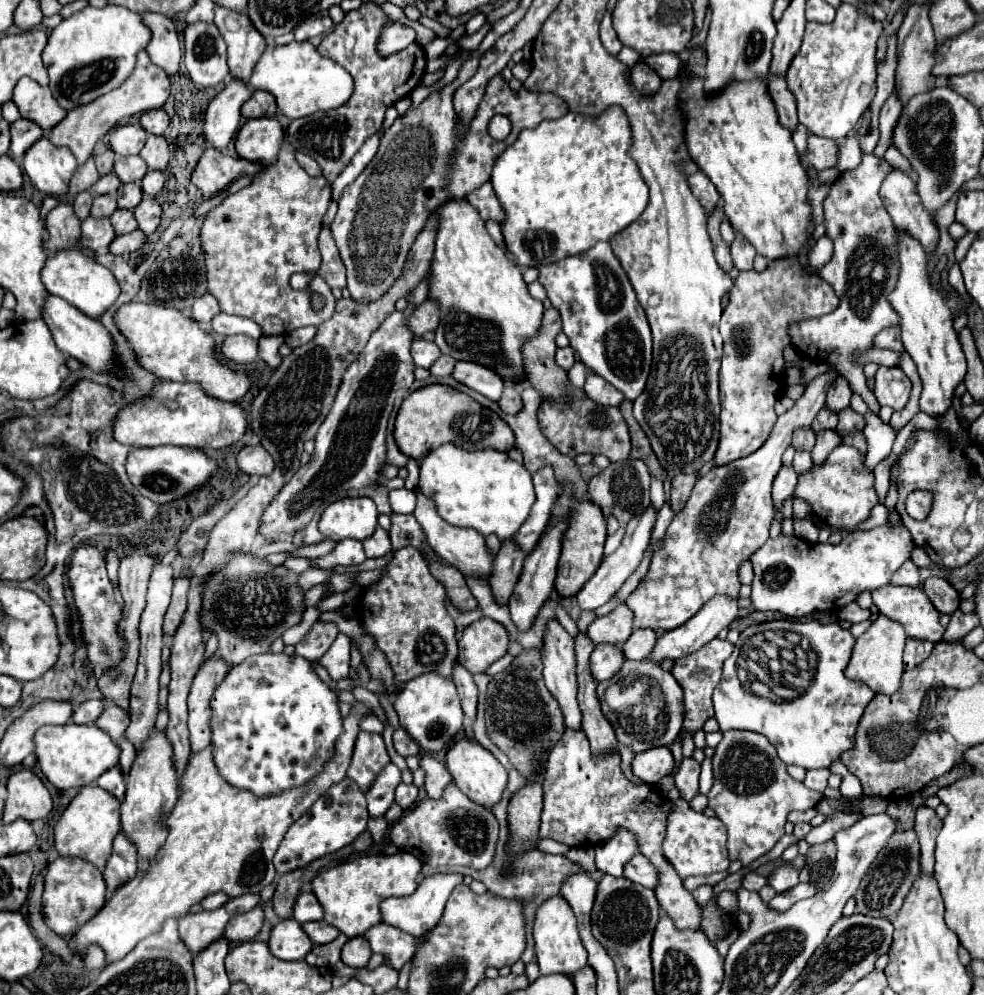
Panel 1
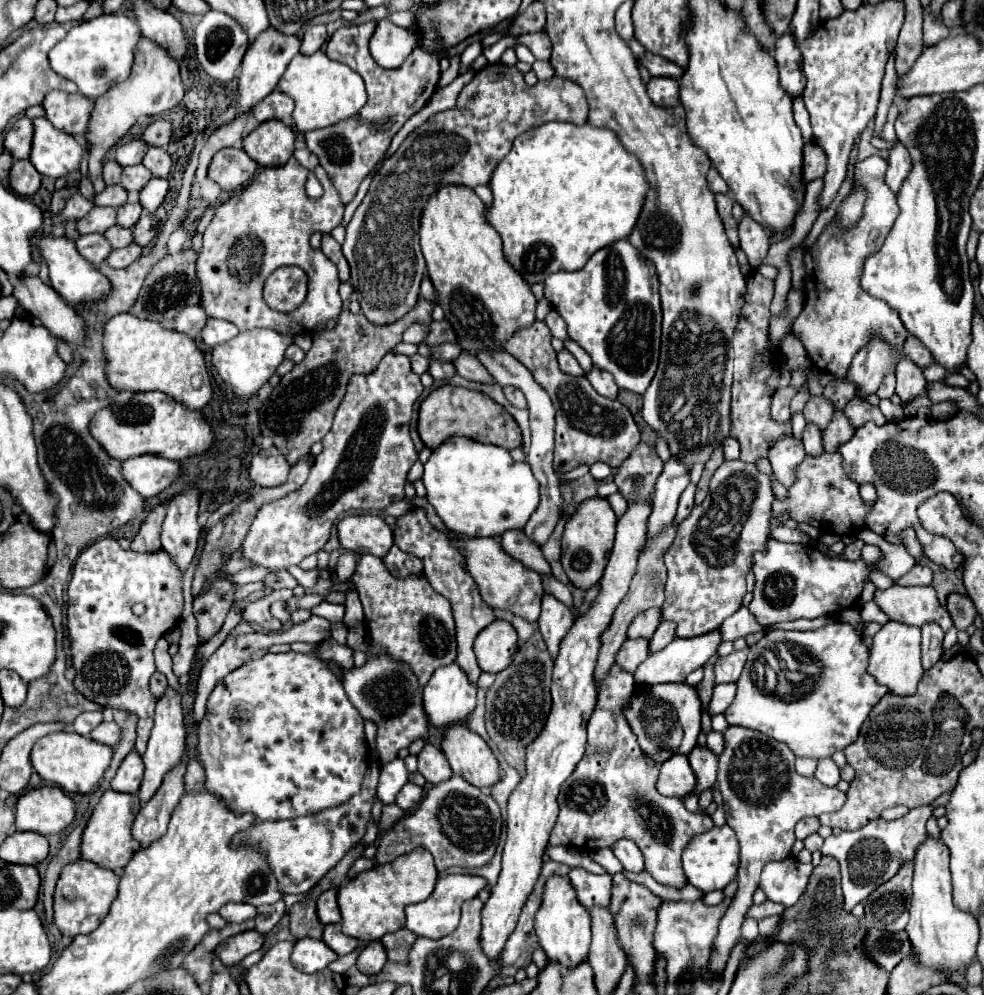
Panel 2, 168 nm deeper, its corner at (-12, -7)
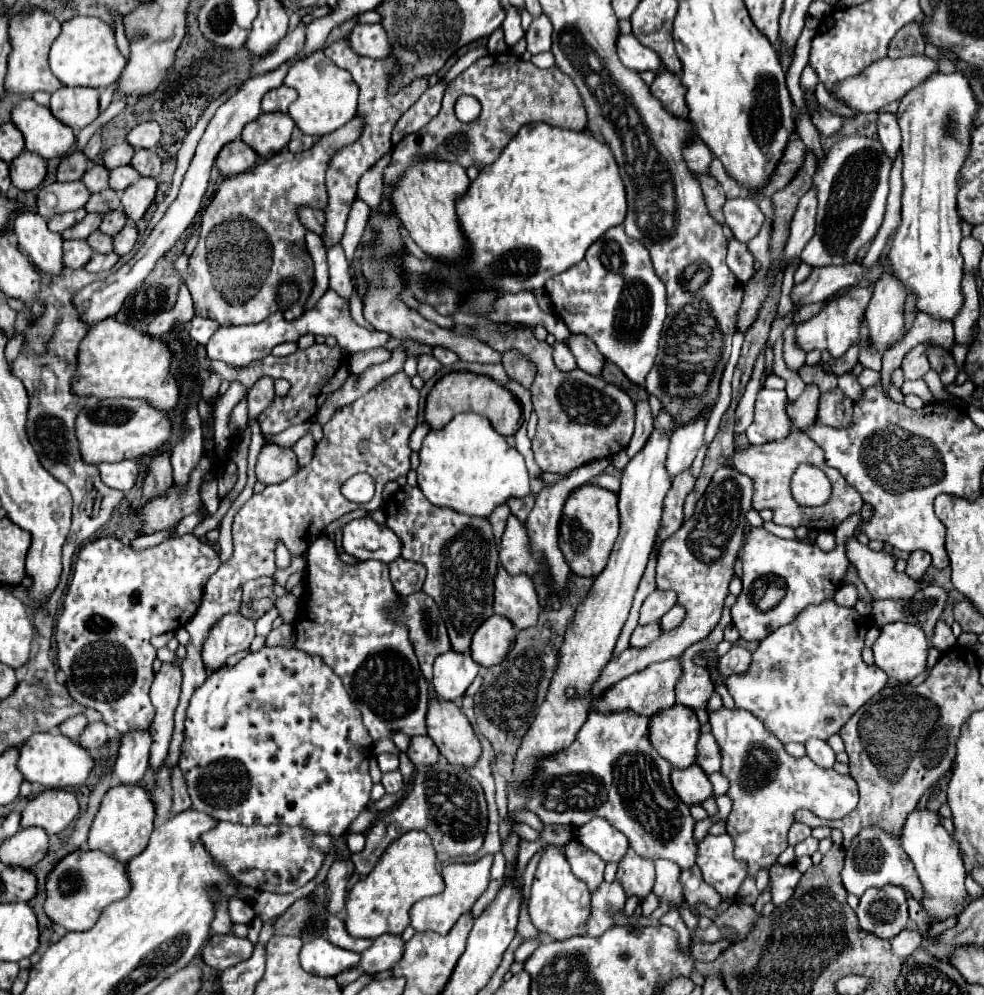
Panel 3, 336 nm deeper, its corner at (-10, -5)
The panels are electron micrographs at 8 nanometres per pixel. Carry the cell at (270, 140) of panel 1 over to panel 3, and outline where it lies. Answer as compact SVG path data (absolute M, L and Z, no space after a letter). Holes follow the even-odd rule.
M260 114L242 130L242 140L256 150L258 156L270 158L286 148L294 130L288 114Z

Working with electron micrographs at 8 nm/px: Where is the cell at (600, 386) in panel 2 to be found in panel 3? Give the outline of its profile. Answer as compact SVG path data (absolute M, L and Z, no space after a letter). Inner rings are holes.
M572 334L570 342L568 342L568 348L570 348L572 354L576 356L578 368L582 368L584 372L590 372L590 374L594 374L594 376L602 376L604 358L602 358L602 354L598 352L598 348L594 346L594 342L590 342L590 340L584 338L584 336Z

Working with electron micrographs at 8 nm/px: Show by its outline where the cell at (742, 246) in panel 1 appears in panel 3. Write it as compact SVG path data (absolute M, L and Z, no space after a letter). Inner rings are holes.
M752 196L726 200L724 216L726 224L734 232L734 238L740 242L750 242L752 238L756 238L766 220L758 208L758 202Z

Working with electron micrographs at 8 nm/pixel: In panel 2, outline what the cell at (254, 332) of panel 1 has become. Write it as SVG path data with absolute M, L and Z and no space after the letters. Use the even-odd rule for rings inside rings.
M208 318L204 330L202 330L202 340L206 346L216 346L222 342L228 342L232 336L236 336L238 330L234 324L228 324L224 320L216 320L216 318Z

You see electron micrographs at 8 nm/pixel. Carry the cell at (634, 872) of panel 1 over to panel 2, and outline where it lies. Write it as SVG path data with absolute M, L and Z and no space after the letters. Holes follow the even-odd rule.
M618 840L616 844L612 844L610 850L614 852L614 856L622 862L626 870L632 870L632 872L644 870L642 852L636 848L636 844L632 844L632 840Z

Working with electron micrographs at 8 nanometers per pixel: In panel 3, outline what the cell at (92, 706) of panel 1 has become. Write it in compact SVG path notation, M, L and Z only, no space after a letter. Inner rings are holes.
M78 714L78 716L68 718L66 722L62 722L62 724L60 724L60 732L62 732L64 736L68 736L68 738L76 740L76 738L78 738L78 734L80 734L86 726L88 726L88 718L86 718L84 714Z

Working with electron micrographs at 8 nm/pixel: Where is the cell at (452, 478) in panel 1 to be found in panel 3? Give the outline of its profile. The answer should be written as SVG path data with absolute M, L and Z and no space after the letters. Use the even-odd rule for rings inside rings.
M458 414L442 430L430 430L422 442L418 488L424 496L440 508L458 510L474 518L490 518L494 508L506 504L510 498L524 498L530 494L528 470L522 454L510 448L490 422L480 414Z

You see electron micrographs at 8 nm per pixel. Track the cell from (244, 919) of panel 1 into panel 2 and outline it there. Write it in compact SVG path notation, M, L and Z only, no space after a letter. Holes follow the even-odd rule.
M248 930L248 932L242 932L242 934L236 934L228 940L224 940L222 944L216 946L216 958L232 968L232 966L238 966L248 954L260 950L264 946L264 936L258 934L256 930Z

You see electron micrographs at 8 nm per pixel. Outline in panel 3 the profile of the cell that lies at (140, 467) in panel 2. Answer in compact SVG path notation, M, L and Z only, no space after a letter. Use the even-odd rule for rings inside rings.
M122 460L116 464L100 464L98 466L102 482L110 488L128 492L138 480L138 462L136 460Z

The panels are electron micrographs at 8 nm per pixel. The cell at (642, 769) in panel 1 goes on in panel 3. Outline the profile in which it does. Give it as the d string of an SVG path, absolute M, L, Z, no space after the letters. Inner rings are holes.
M698 764L688 768L672 768L670 782L678 798L682 798L688 806L702 804L708 796L712 796L712 784Z

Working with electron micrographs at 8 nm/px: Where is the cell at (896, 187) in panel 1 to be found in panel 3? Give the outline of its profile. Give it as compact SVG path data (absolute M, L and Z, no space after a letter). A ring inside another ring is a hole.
M882 114L878 118L878 136L880 136L882 148L886 150L886 156L890 158L890 162L894 162L898 152L900 152L902 134L900 134L898 122L896 122L896 118L892 114Z

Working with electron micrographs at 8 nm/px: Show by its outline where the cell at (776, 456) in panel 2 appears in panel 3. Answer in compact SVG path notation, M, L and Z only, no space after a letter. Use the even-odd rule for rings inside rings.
M762 388L756 398L754 422L746 436L752 444L766 444L786 438L792 432L792 420L786 414L786 392Z

